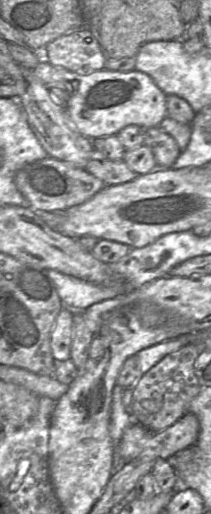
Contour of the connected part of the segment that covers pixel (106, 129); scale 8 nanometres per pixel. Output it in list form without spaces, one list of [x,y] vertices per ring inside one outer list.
[[[45,59],[40,61],[33,69],[24,69],[30,70],[47,88],[58,86],[67,90],[70,97],[65,111],[75,128],[89,139],[118,135],[124,127],[132,124],[145,129],[157,127],[167,117],[166,94],[156,85],[149,75],[136,69],[129,72],[98,70],[93,73],[78,74],[55,67]]]

